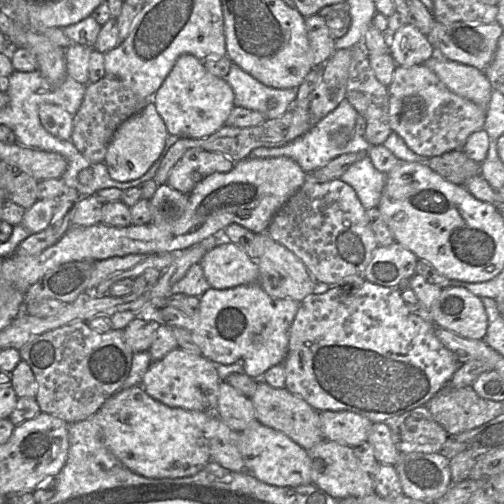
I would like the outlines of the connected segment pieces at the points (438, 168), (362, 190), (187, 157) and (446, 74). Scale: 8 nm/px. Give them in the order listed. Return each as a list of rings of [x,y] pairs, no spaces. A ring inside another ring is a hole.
[[[462,149],[446,152],[429,160],[425,163],[426,166],[446,181],[457,185],[464,186],[470,178],[481,173],[481,163],[470,159]]]
[[[366,155],[352,164],[339,179],[354,189],[367,210],[379,205],[387,174],[378,171]]]
[[[188,149],[171,169],[166,184],[189,195],[202,179],[216,172],[227,173],[234,164],[234,161],[222,153]]]
[[[439,53],[424,63],[455,94],[487,109],[493,88],[486,74],[469,65],[449,60]]]

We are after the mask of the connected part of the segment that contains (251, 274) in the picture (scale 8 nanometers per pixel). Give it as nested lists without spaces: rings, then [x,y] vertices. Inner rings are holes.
[[[222,240],[200,260],[205,278],[214,289],[258,282],[259,267],[238,245]]]

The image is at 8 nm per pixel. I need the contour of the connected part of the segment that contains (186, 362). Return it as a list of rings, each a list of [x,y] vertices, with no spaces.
[[[176,348],[162,359],[152,362],[143,376],[141,386],[149,396],[167,406],[216,413],[220,382],[211,360]]]

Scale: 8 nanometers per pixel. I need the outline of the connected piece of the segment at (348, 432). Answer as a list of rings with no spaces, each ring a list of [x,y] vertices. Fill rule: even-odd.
[[[352,411],[319,412],[320,427],[325,440],[350,447],[366,442],[372,422]]]

